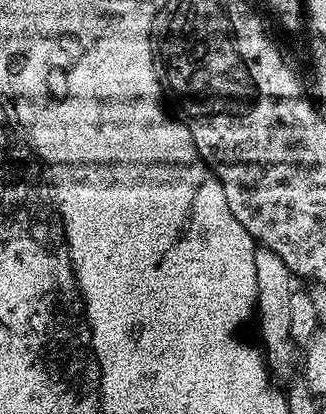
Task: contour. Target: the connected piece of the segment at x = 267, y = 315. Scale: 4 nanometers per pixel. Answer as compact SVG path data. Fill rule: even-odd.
M256 247L253 254L253 267L257 269L257 286L255 287L255 306L253 312L254 315L259 315L259 336L263 339L261 351L270 371L273 373L274 379L287 382L297 372L297 345L294 338L289 334L289 298L293 298L293 294L297 290L297 284L291 275L289 266L285 266L285 262L281 257L273 254L273 250L268 248Z

